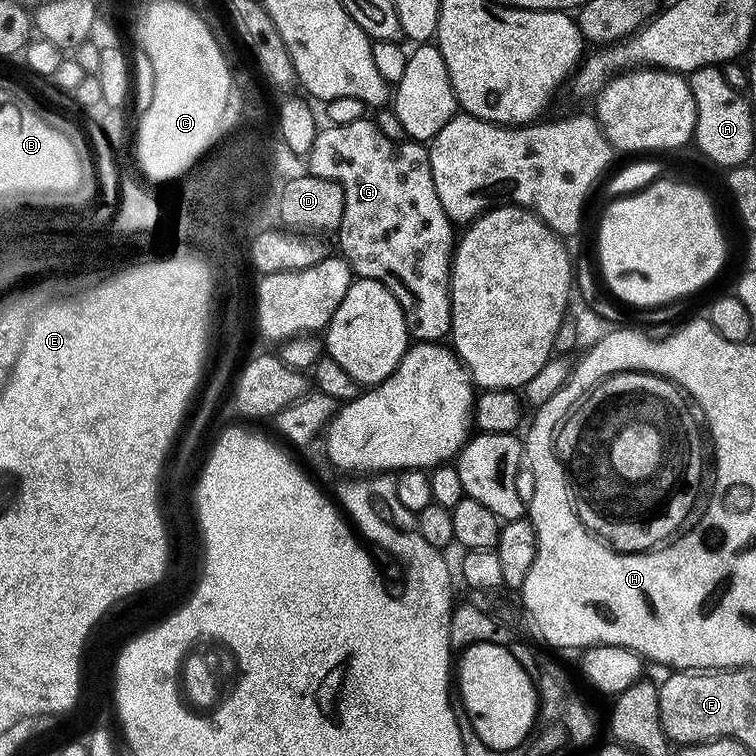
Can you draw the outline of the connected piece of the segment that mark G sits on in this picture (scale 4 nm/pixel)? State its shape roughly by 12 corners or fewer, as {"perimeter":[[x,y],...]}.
{"perimeter":[[321,127],[339,255],[413,341],[452,334],[454,225],[423,143]]}

